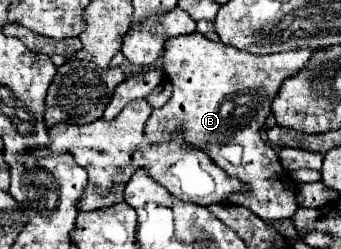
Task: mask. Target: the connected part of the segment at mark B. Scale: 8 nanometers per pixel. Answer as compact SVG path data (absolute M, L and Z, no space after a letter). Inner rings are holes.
M192 32L188 36L180 38L170 38L164 44L164 72L166 78L172 82L172 98L160 108L154 110L154 114L146 122L146 138L150 138L152 144L168 142L176 132L182 134L184 140L192 144L192 148L204 150L212 162L216 162L228 176L238 178L248 186L246 192L236 192L228 196L230 204L244 206L252 210L258 218L264 222L274 222L274 220L284 220L290 218L298 204L296 204L296 184L286 178L282 172L278 154L262 140L260 130L266 122L266 116L270 114L270 102L278 94L282 82L290 76L294 76L304 64L310 60L312 50L290 50L290 52L280 52L280 54L268 54L268 56L254 56L244 50L226 46L222 42L212 42L206 36ZM230 146L240 146L240 156L232 158L228 152L232 150Z

